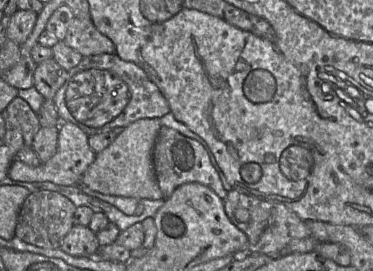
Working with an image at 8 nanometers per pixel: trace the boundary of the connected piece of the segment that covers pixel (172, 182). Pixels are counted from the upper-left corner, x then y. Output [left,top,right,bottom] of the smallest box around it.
[153,126,228,200]

